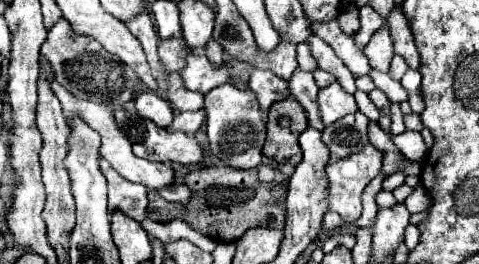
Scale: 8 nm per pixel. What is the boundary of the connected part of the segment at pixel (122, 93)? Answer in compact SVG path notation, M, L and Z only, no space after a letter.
M59 19L51 29L41 45L41 55L45 55L53 67L55 79L75 97L97 101L105 105L123 105L131 99L131 89L139 77L123 65L115 55L107 53L95 39L87 35L77 35L71 31L71 25L65 19Z

